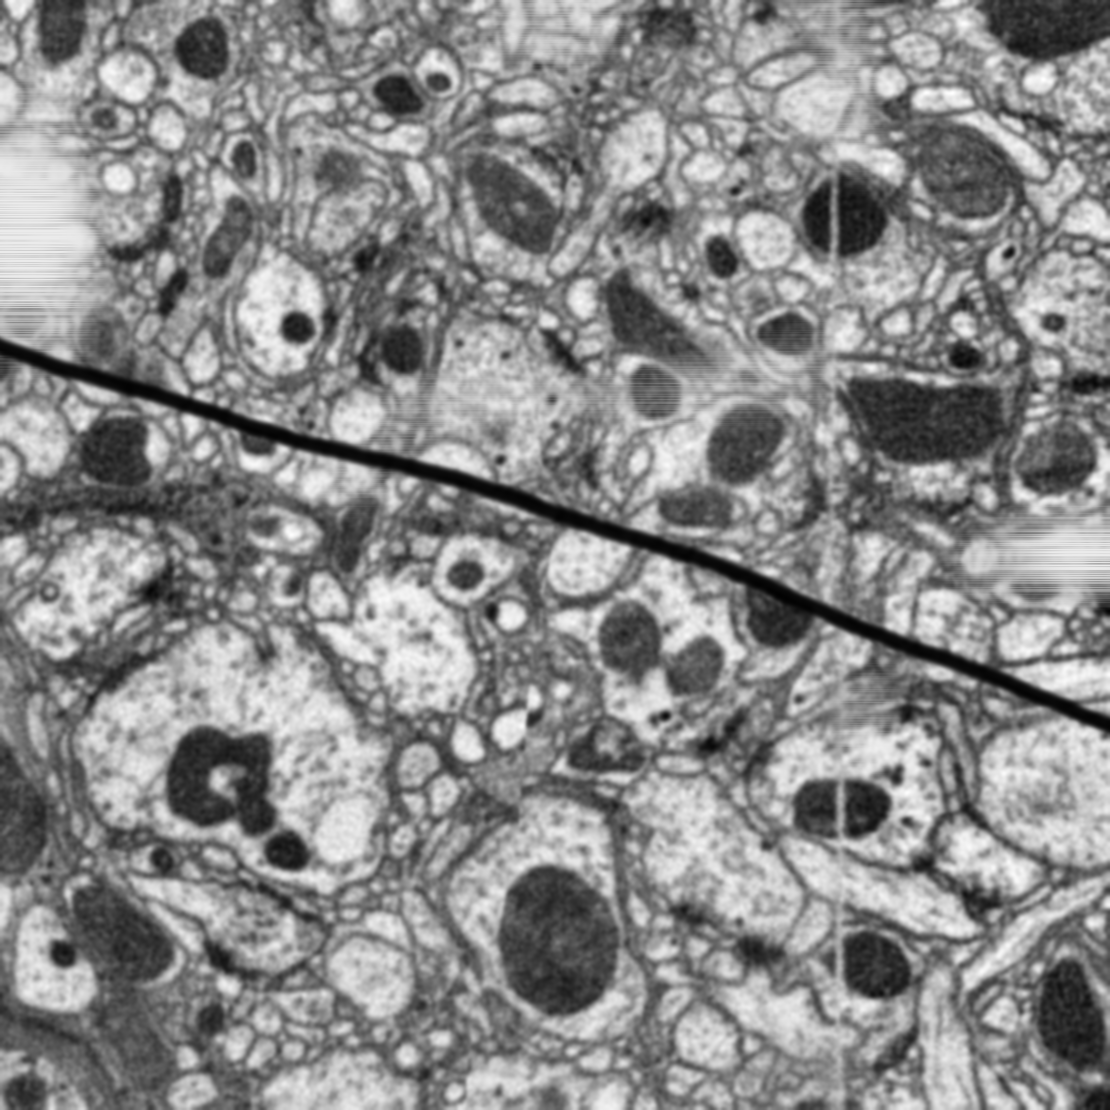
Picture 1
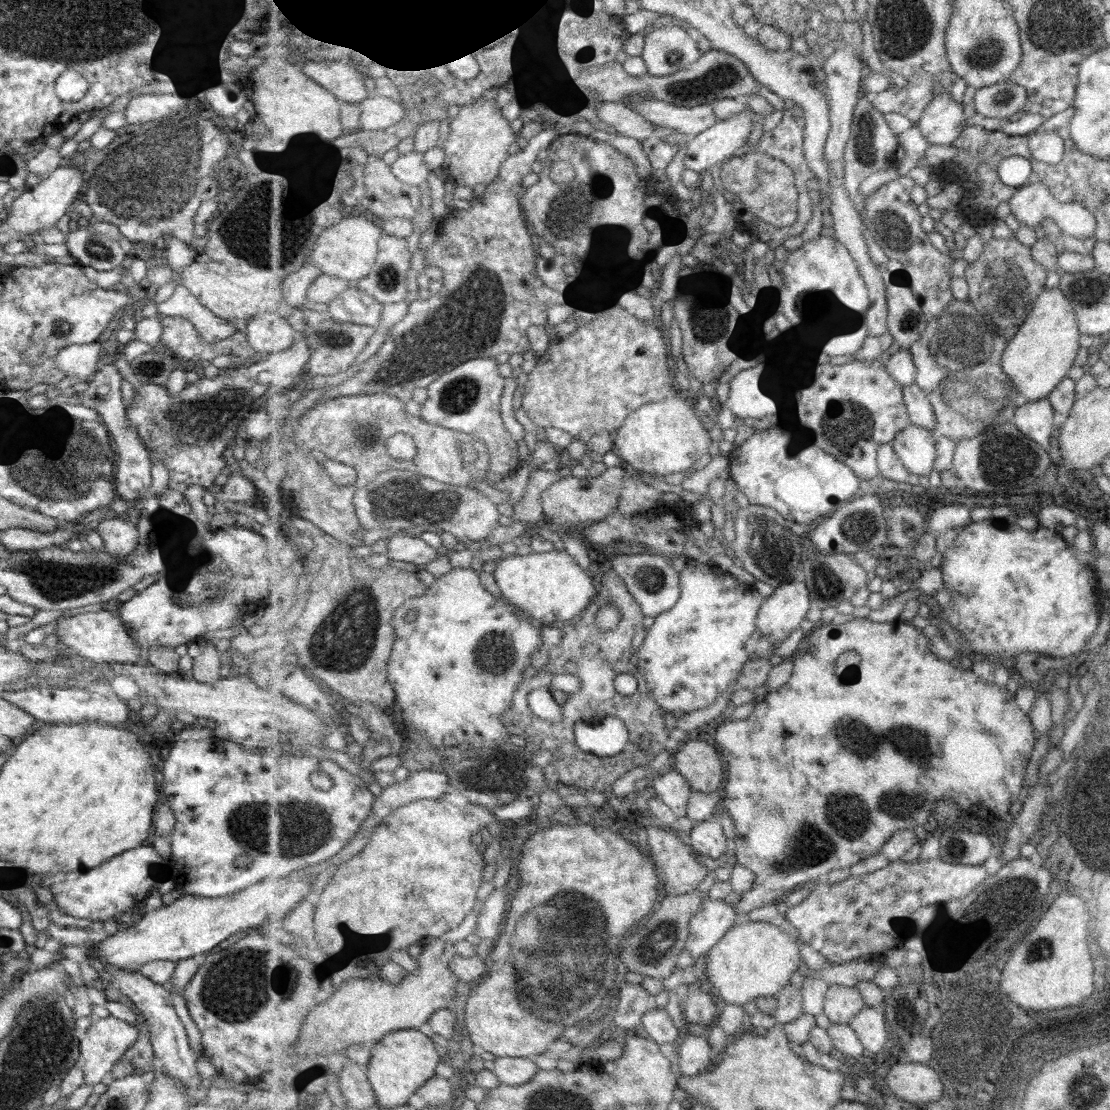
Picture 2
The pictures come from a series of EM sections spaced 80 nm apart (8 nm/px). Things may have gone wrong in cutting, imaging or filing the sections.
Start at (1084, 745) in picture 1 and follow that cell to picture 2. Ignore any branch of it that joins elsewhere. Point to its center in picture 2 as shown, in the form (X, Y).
(69, 797)

